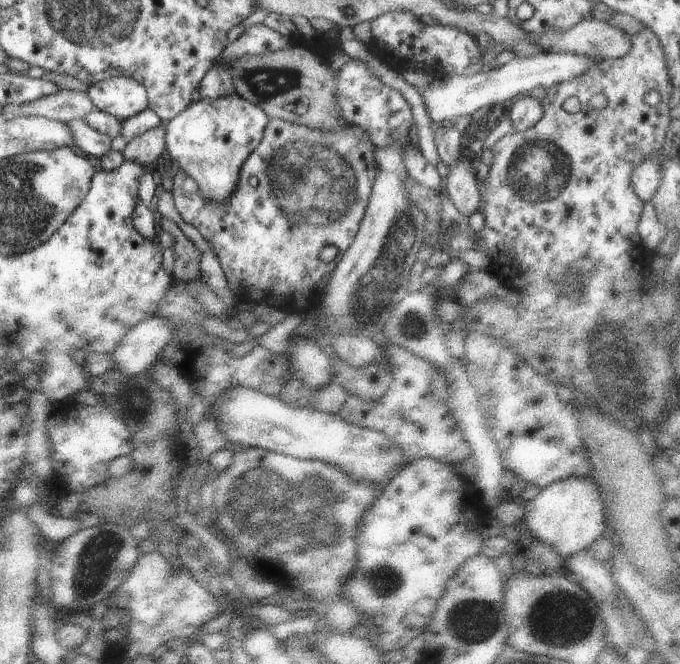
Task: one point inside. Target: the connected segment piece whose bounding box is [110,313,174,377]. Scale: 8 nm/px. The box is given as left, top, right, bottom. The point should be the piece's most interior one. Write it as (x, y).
(142, 347)

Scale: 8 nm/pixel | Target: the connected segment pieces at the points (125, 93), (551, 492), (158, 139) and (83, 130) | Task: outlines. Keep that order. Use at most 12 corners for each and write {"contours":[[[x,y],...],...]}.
{"contours":[[[130,77],[92,85],[97,111],[120,121],[148,109],[146,88]],[[570,476],[523,503],[531,536],[563,558],[605,534],[595,478]],[[166,125],[127,140],[124,160],[145,167],[164,155]],[[83,118],[66,122],[76,148],[102,159],[111,151],[110,136]]]}

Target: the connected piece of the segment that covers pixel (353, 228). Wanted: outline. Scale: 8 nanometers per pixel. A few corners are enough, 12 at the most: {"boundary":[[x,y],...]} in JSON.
{"boundary":[[269,120],[228,200],[176,172],[234,294],[300,296],[360,229],[376,146]]}

